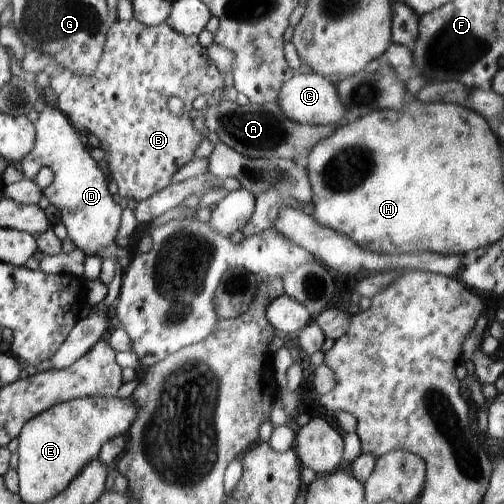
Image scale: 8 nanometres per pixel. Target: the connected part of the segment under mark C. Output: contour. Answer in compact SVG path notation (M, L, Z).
M310 70L304 74L296 73L296 76L292 76L283 84L278 104L290 120L300 124L332 126L338 124L338 120L346 113L346 108L332 80Z

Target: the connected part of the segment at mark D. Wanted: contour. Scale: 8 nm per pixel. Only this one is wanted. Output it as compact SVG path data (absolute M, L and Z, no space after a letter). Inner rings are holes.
M50 106L44 107L34 124L36 126L35 146L32 152L21 160L22 173L25 178L33 181L44 166L54 171L53 184L42 189L42 192L49 202L58 209L59 218L62 224L66 226L67 236L70 237L76 249L81 250L86 256L95 256L98 250L102 250L102 248L116 242L116 235L118 234L118 228L120 228L120 216L123 210L114 199L115 192L112 184L106 178L106 171L101 170L97 162L92 159L90 155L92 144L84 140L60 109Z

